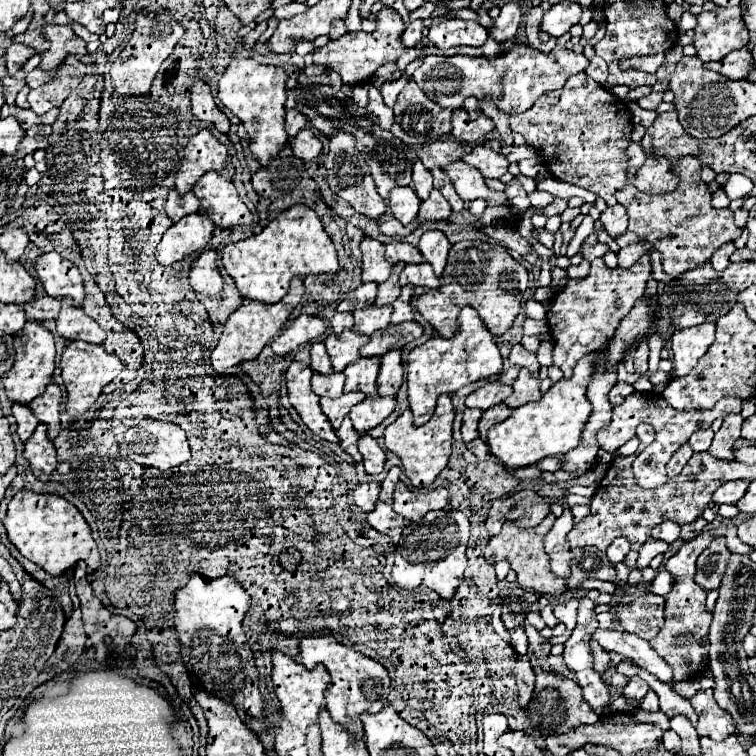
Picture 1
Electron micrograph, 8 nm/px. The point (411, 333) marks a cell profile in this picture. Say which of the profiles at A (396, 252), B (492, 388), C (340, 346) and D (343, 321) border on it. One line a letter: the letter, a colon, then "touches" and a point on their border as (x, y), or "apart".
A: apart
B: apart
C: touches (363, 345)
D: apart

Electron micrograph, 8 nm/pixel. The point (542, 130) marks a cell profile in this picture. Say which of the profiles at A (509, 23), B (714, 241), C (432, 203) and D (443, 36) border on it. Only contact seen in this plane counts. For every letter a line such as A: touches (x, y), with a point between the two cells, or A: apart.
A: apart
B: touches (620, 188)
C: apart
D: apart

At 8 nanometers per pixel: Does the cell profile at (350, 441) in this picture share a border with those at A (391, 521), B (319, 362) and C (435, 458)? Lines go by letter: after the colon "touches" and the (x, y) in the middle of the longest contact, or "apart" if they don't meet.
A: apart
B: apart
C: apart

